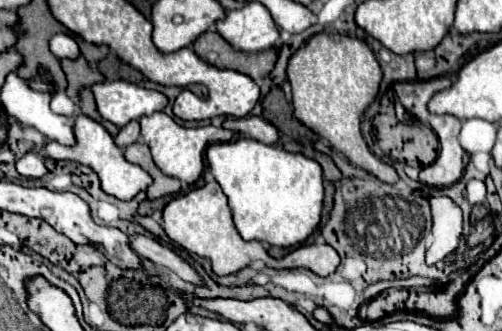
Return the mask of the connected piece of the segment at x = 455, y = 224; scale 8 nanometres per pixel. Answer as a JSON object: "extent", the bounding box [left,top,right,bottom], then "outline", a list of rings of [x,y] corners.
{"extent":[415,190,462,265],"outline":[[[416,190],[415,194],[426,198],[432,211],[434,241],[426,251],[426,263],[434,265],[458,249],[462,237],[462,209],[444,195],[429,196],[424,190]]]}

